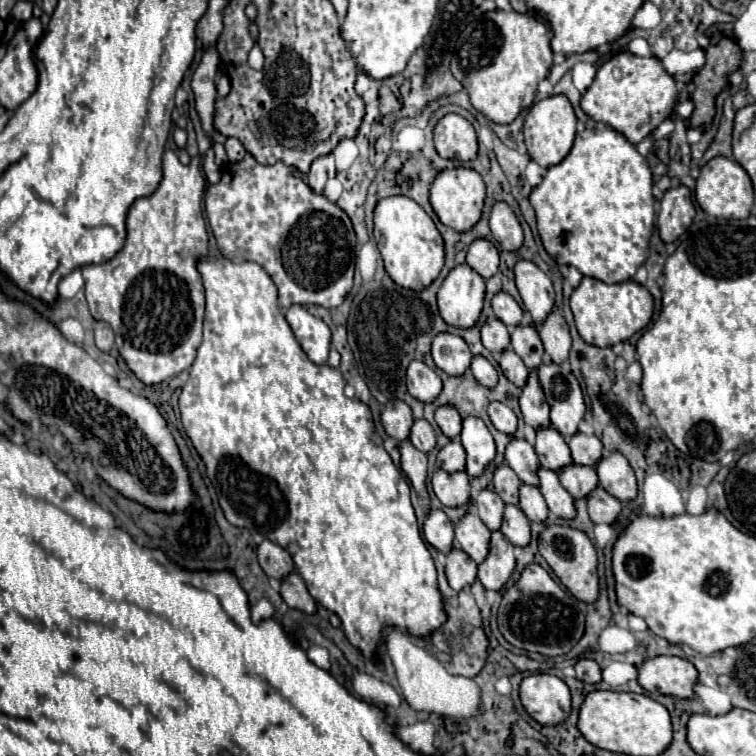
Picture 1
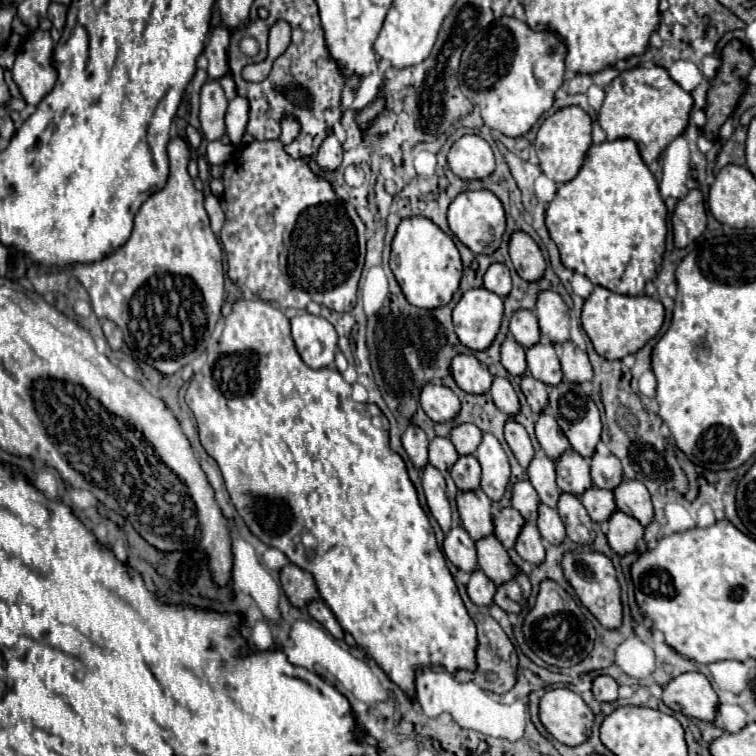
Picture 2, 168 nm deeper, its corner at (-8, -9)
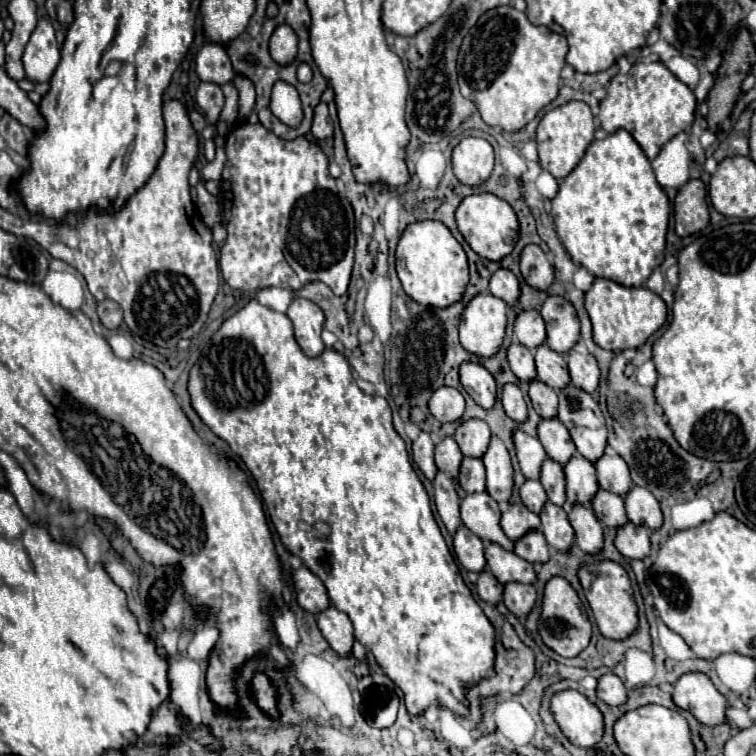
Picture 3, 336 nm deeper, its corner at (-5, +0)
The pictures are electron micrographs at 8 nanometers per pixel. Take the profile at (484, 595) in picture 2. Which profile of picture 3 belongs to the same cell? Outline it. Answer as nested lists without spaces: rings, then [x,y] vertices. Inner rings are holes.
[[[482,571],[478,577],[478,583],[476,583],[476,591],[482,601],[498,603],[498,601],[502,601],[504,585],[490,571]]]

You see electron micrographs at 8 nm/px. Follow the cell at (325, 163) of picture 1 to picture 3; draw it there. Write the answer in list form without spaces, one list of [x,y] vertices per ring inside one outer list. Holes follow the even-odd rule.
[[[318,103],[314,107],[314,121],[312,121],[312,133],[316,139],[332,137],[332,123],[328,117],[328,107],[326,103]]]

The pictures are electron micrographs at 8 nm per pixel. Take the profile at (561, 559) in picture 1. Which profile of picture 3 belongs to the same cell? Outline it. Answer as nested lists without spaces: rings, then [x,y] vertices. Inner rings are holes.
[[[600,561],[598,565],[584,565],[578,571],[584,595],[592,607],[598,629],[606,639],[626,639],[638,629],[638,607],[632,599],[628,573],[614,561]]]

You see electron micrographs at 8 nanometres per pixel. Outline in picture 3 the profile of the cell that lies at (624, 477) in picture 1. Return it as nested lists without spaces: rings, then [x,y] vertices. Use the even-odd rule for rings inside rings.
[[[632,487],[630,493],[624,497],[628,519],[636,525],[642,525],[646,529],[660,529],[662,527],[662,511],[656,497],[644,489],[644,487]]]

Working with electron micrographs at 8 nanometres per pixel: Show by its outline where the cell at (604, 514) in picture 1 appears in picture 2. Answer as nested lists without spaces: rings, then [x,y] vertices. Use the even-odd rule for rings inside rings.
[[[615,510],[609,520],[609,530],[607,530],[607,542],[613,548],[613,552],[617,554],[629,554],[635,550],[637,540],[643,538],[643,526],[639,524],[639,520],[635,520],[633,516]]]

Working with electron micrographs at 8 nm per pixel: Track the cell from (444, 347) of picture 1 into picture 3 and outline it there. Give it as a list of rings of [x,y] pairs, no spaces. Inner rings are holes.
[[[464,363],[460,369],[460,381],[466,393],[482,407],[492,409],[496,403],[496,381],[494,377],[478,363]]]

